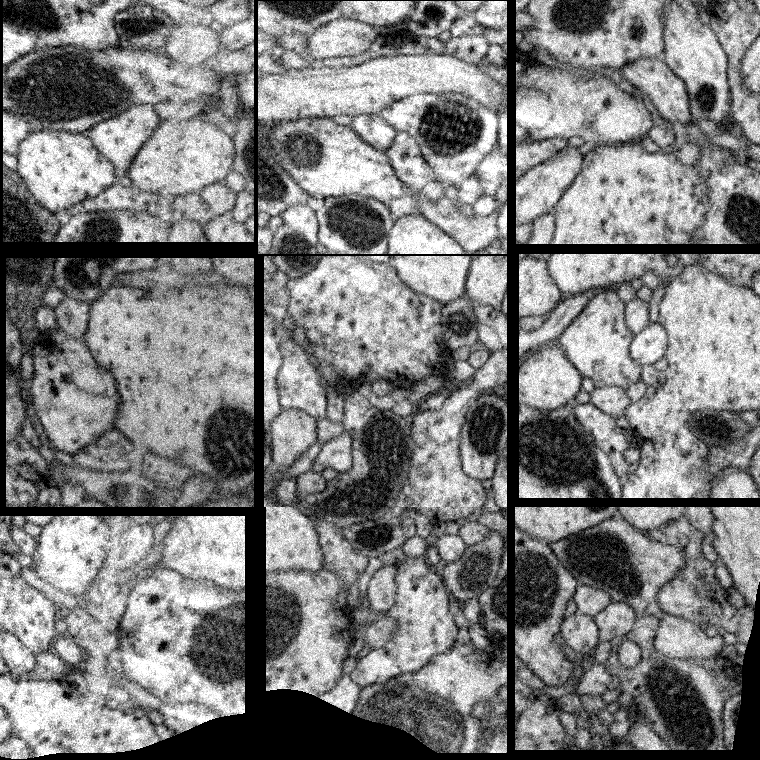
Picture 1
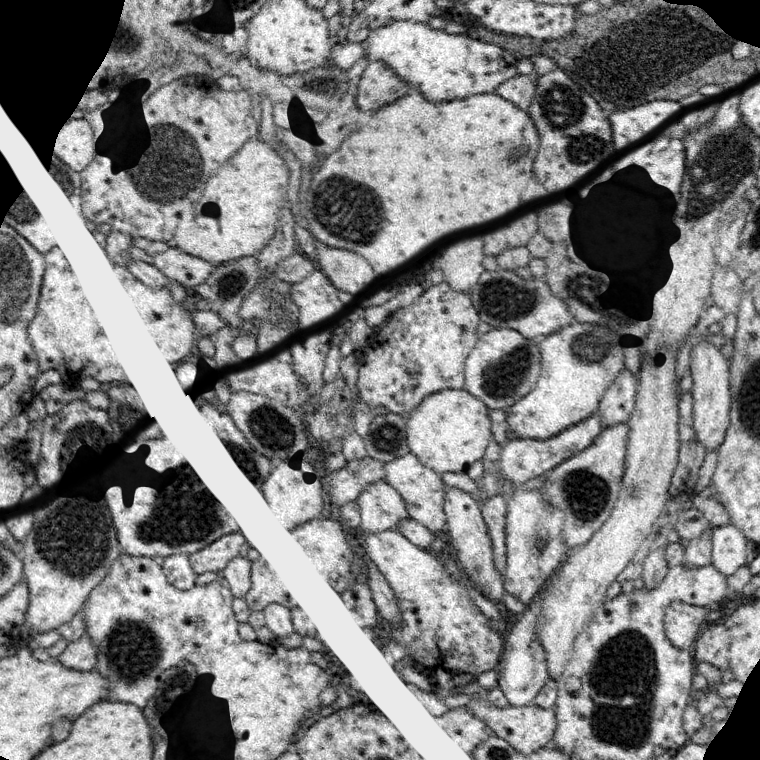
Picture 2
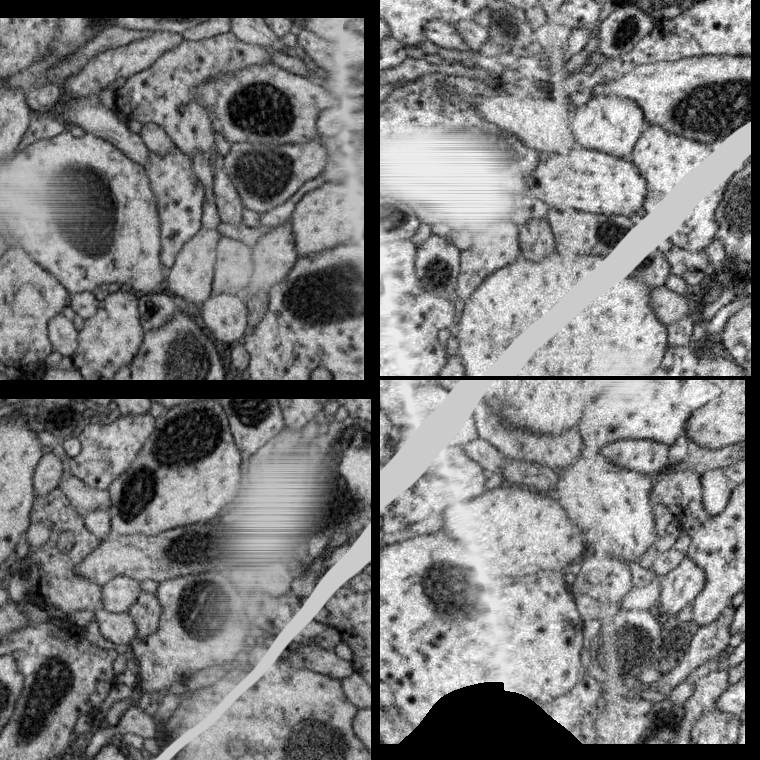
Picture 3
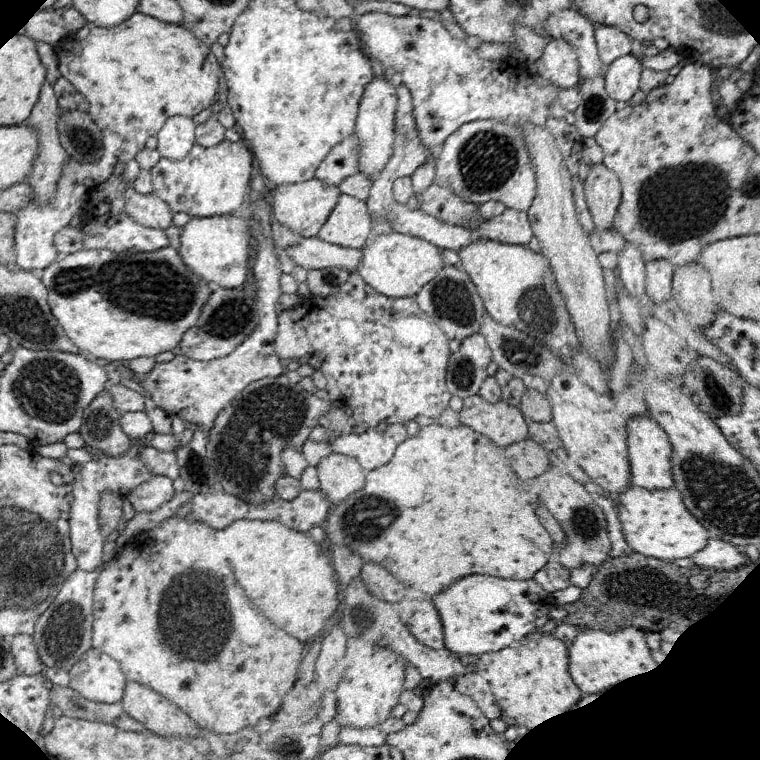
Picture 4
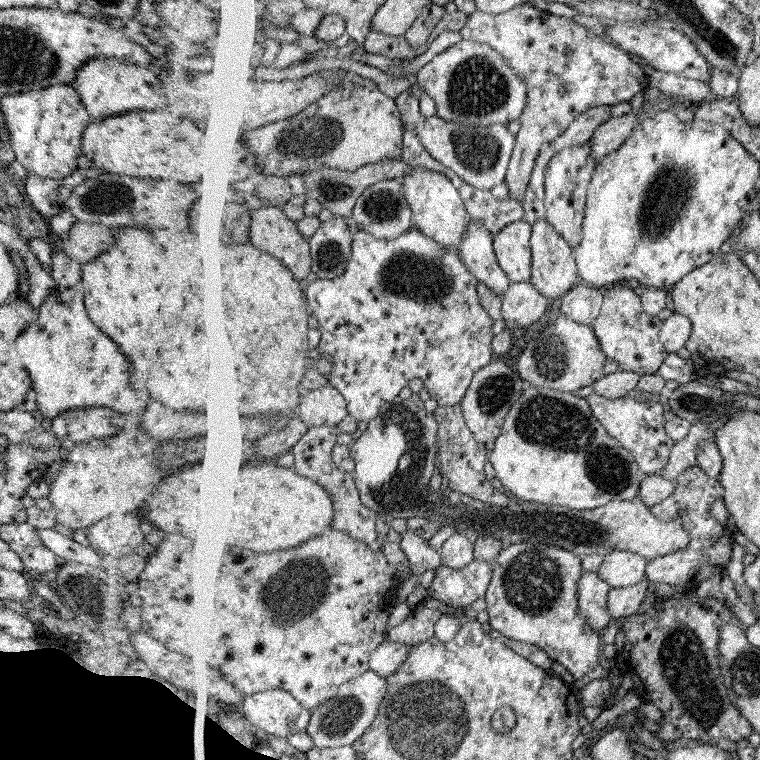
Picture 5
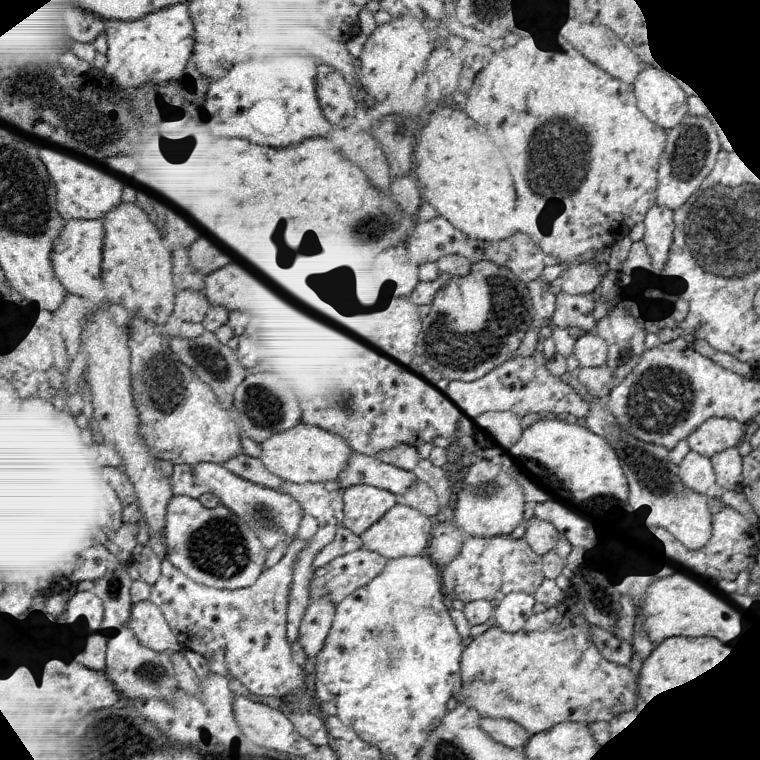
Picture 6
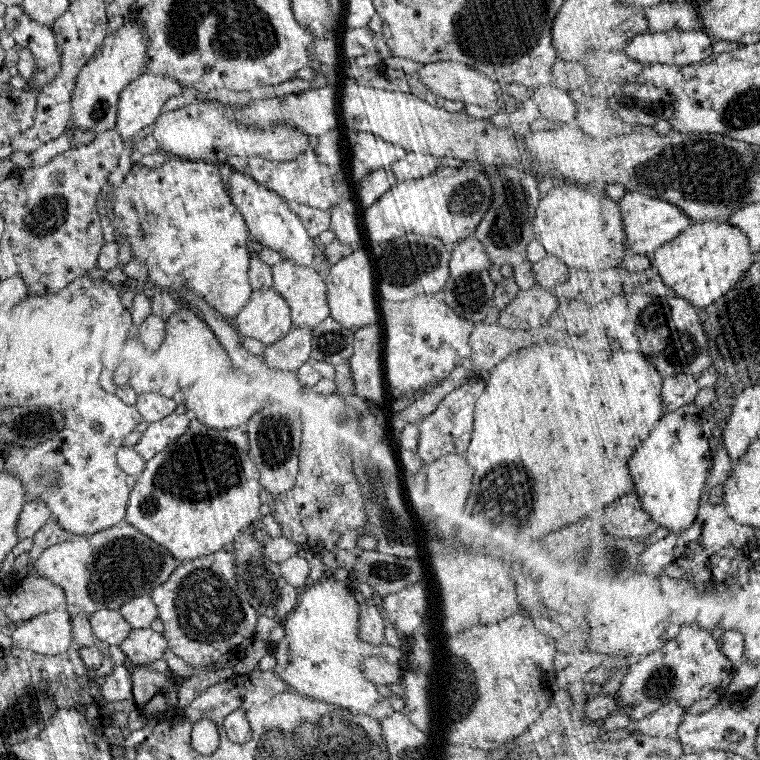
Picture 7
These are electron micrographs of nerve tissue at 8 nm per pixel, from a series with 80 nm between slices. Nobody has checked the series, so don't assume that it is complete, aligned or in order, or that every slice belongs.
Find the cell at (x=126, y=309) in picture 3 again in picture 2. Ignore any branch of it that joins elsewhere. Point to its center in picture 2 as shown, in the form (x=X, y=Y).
(x=318, y=554)

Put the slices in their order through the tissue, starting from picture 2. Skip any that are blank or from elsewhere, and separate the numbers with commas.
2, 7, 1, 4, 6, 5, 3

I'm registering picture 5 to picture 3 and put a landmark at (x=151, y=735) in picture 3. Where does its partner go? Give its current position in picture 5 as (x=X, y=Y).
(x=580, y=709)

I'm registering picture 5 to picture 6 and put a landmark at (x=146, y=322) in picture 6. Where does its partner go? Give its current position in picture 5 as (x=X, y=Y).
(x=263, y=149)

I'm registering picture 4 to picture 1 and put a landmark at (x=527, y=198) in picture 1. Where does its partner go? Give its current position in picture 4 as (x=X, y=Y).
(x=374, y=158)

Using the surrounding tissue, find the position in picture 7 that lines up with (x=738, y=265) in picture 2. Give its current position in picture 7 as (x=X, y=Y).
(x=590, y=109)

